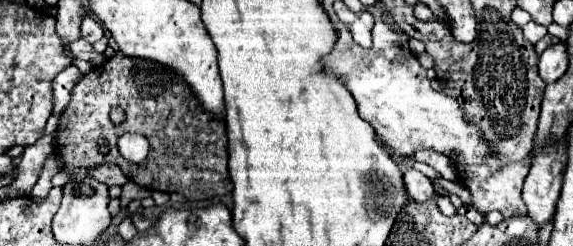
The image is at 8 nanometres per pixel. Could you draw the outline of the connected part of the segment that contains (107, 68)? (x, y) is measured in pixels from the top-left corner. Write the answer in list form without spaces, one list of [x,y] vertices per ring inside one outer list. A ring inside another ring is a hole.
[[[117,53],[115,57],[107,59],[101,67],[95,67],[91,73],[83,75],[81,81],[73,89],[73,99],[65,107],[59,127],[57,127],[57,155],[63,159],[63,169],[77,173],[75,179],[81,179],[89,173],[89,169],[101,165],[101,163],[115,163],[121,167],[121,171],[137,185],[147,187],[151,191],[163,191],[163,193],[181,193],[189,201],[211,201],[221,199],[227,193],[233,191],[231,177],[227,171],[227,137],[225,137],[225,125],[221,125],[221,117],[205,111],[201,103],[197,101],[195,93],[189,89],[187,83],[169,67],[159,65],[155,61],[127,57],[123,53]],[[113,107],[123,107],[127,113],[127,121],[121,125],[113,125],[109,119],[109,111]],[[125,133],[141,133],[147,137],[151,151],[149,157],[143,161],[143,165],[133,165],[125,161],[117,149],[117,139]],[[97,139],[107,139],[111,151],[109,157],[97,153]]]

